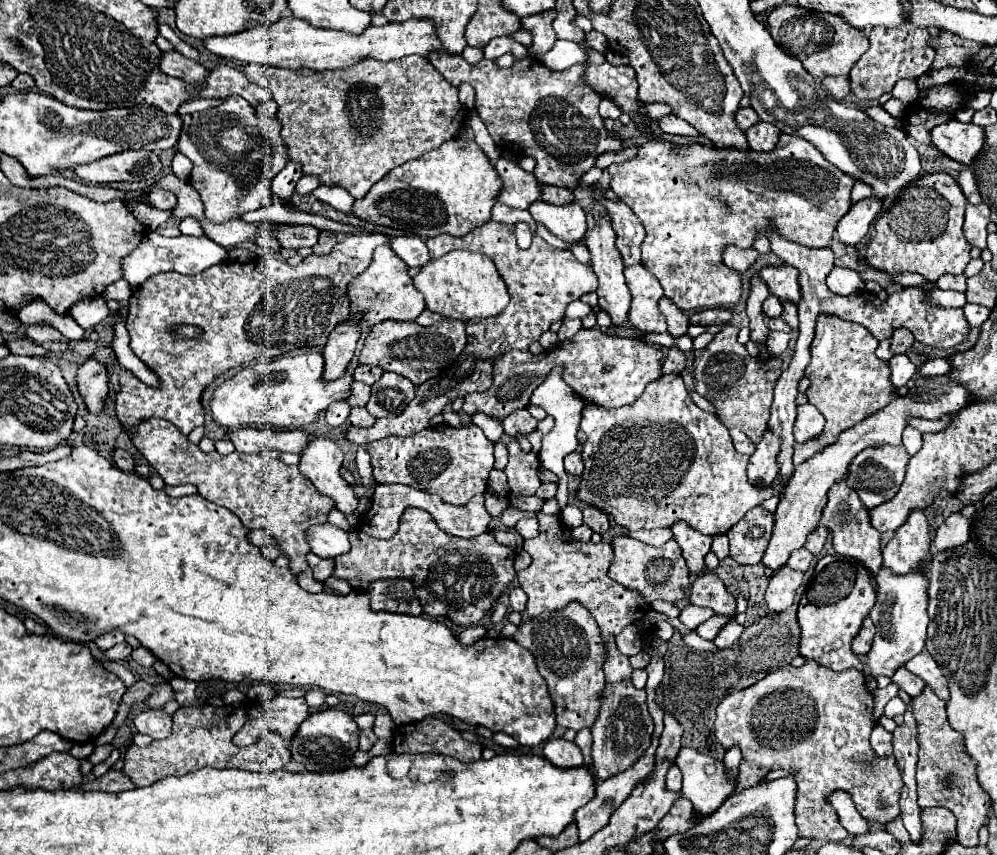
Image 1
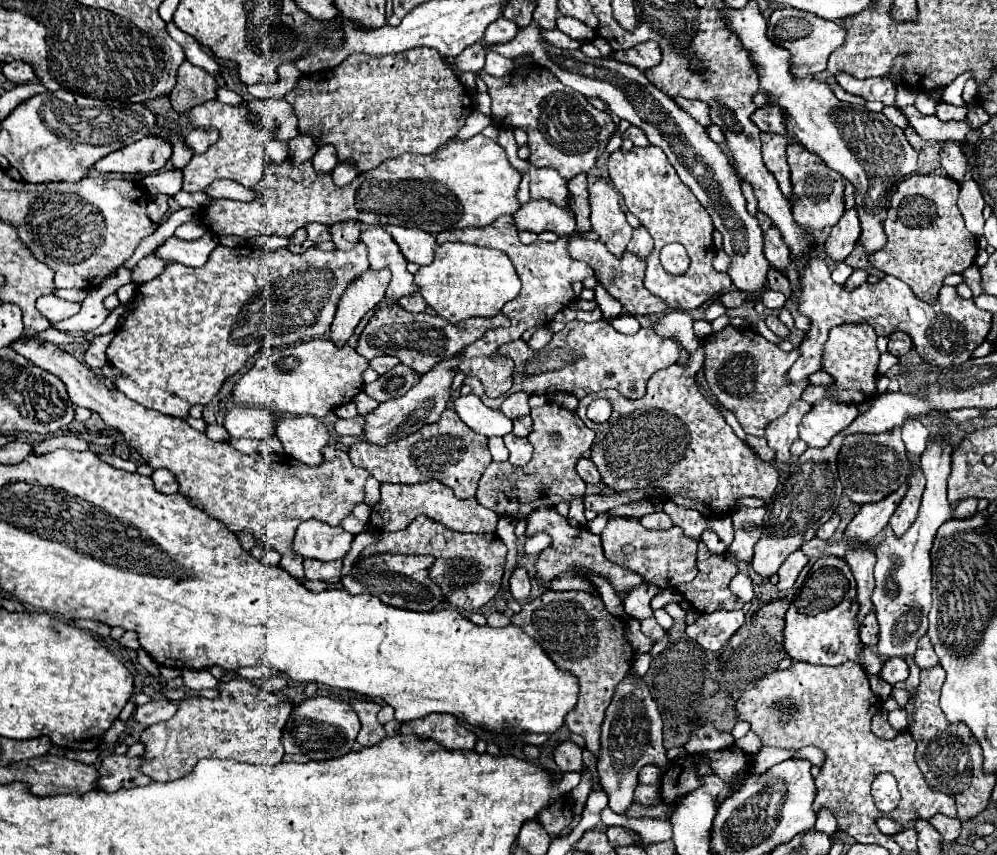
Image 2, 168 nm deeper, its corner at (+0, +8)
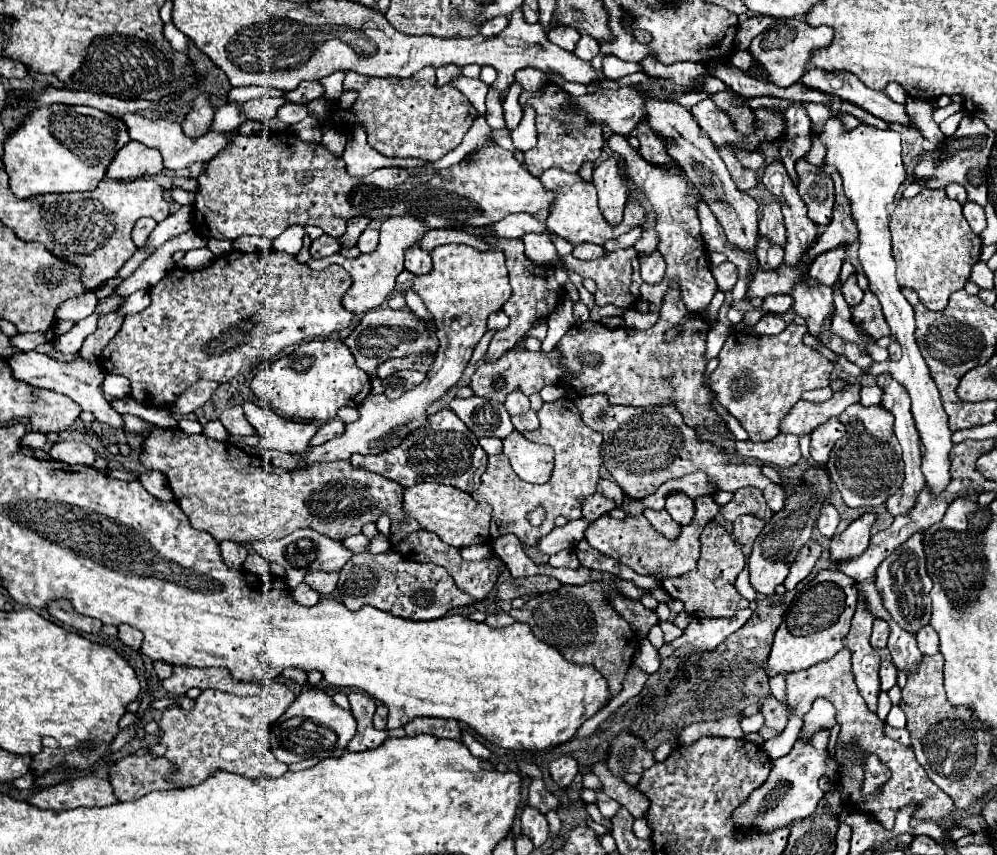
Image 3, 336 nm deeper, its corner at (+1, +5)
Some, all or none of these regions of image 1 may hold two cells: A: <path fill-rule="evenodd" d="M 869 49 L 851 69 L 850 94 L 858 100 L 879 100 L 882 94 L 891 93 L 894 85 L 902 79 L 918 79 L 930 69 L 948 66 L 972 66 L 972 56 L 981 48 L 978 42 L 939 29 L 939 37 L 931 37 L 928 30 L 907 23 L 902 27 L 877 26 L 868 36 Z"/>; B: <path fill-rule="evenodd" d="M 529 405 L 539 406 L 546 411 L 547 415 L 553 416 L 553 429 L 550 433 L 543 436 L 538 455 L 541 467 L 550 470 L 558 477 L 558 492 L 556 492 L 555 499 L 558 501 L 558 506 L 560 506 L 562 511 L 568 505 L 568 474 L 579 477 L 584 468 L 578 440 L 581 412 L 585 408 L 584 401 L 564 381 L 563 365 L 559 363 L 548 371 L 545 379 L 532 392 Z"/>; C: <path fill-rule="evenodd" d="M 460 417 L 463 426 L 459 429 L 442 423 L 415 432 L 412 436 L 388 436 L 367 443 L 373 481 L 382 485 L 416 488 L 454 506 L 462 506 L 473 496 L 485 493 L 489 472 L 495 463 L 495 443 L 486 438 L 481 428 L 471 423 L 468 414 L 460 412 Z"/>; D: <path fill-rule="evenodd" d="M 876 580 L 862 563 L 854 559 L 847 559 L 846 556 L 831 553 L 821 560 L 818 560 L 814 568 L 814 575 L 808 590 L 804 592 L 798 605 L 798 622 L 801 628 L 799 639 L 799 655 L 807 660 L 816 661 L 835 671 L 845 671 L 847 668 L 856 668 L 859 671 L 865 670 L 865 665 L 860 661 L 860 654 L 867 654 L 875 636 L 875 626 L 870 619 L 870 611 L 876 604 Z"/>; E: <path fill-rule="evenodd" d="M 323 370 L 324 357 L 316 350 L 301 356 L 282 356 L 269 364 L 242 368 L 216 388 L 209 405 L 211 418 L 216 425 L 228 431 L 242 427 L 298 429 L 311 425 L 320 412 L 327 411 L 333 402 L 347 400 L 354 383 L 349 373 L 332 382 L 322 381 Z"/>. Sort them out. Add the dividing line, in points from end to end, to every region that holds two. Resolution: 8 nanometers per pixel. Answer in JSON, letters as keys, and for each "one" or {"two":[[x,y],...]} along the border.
{"A":{"two":[[931,37],[928,42],[934,49],[931,68]]},"B":{"two":[[579,450],[570,451],[563,458],[562,463],[567,474]]},"C":"one","D":{"two":[[868,617],[861,623],[859,630],[850,642],[850,648],[857,656]]},"E":"one"}

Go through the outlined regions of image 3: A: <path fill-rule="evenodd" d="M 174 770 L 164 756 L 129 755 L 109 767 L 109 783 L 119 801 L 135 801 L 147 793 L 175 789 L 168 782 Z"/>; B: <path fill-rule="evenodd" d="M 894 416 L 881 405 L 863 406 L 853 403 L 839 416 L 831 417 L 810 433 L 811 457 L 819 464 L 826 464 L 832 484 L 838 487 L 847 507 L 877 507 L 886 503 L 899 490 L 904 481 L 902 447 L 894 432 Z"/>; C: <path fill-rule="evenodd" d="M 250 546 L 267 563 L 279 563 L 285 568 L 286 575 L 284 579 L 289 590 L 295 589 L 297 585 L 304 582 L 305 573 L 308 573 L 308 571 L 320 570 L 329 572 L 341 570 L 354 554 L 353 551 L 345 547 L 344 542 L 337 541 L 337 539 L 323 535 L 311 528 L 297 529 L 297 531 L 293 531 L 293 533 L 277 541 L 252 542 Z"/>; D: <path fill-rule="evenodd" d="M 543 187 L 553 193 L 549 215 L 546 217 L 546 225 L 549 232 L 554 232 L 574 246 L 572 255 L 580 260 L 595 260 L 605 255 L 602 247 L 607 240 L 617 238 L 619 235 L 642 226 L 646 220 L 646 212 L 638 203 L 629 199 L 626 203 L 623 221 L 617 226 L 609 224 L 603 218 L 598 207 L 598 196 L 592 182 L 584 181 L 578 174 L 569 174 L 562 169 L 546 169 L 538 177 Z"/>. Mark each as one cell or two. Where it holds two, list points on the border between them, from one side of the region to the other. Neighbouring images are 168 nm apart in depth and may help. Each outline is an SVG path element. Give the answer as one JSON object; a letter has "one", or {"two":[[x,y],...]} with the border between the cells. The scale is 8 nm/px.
{"A":"one","B":{"two":[[838,416],[845,426],[845,431],[832,447],[826,464]]},"C":"one","D":{"two":[[574,246],[586,241],[601,246]]}}

